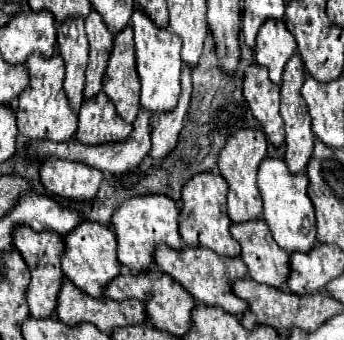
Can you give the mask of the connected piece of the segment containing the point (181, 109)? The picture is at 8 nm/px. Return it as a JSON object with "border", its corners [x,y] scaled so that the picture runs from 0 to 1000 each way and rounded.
{"border":[[[538,197],[526,221],[526,285],[503,326],[439,338],[439,444],[433,462],[445,474],[480,468],[515,426],[520,391],[532,379],[532,356],[555,297],[555,209]]]}

